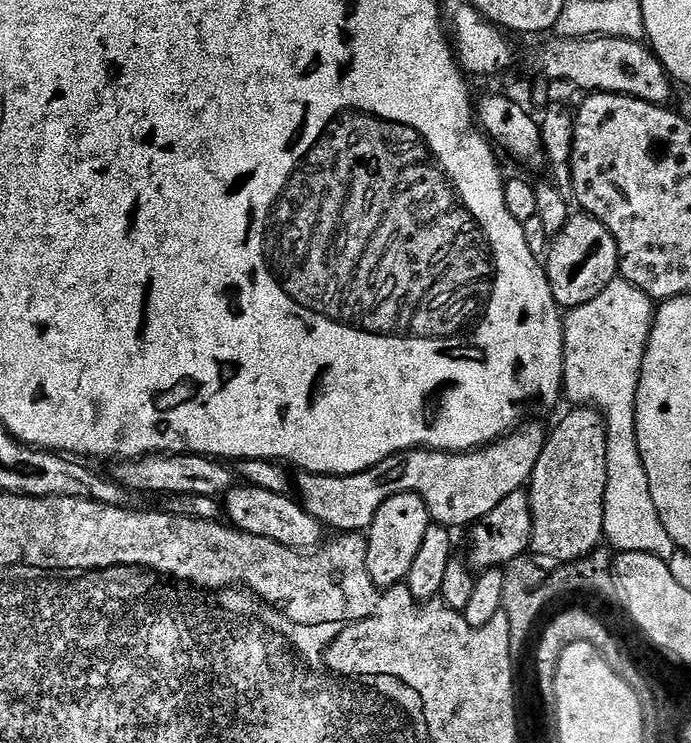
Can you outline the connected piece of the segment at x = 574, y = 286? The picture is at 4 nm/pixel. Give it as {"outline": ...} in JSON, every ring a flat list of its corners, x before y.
{"outline":[[587,214,569,215,568,221,556,236,551,237,546,253,546,271,550,290,561,309,577,308,590,298,598,298,610,282,617,279,620,255,616,240,602,222]]}

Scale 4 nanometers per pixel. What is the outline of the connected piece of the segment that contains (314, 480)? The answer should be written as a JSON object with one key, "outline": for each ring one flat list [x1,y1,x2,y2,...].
{"outline":[[528,422,523,425,519,430,513,430,504,436,501,440,495,440,493,444,486,444,483,448,475,449,471,452,438,452,430,448,412,448,408,452,399,452,390,458,386,458,382,462,378,462,374,466,370,466,366,470,362,470,358,474,346,474,345,476,321,476,315,472,301,471,295,477,294,484,298,489,298,499,304,508,310,514,314,514,314,518,318,518,320,524,324,525,325,529,335,531,340,534,360,534,371,526,374,522,374,514,378,514,378,510,382,506,382,502,386,502,390,498,394,498,400,492,413,492,422,498,422,502,426,502,428,507,429,517,437,524,443,524,449,530,457,530,456,528,467,529,469,526,481,520,486,514,490,514,490,510,494,510,494,506,498,506,498,502,502,502,502,498,510,498,510,494,521,491,527,485,528,481,532,478,532,471,534,466,538,466,538,458,544,449,544,442,546,439,546,428,540,424,532,424]]}

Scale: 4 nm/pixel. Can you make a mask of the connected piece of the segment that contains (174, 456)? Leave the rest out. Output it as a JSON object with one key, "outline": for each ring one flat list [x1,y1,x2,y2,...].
{"outline":[[173,452,154,456,138,456,135,460,121,460,111,465,110,475,129,493,165,492,165,497,178,495,201,495,223,497,234,487,234,472,225,461,193,452]]}

